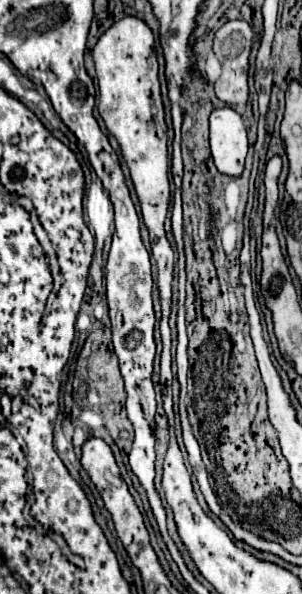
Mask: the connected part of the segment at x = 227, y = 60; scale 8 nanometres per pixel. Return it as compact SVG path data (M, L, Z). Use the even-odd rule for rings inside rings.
M244 19L228 21L216 31L214 53L216 53L218 61L222 63L222 75L214 83L214 91L216 91L216 97L220 101L224 101L226 105L236 107L236 105L248 103L248 97L250 97L250 91L248 91L248 57L252 51L252 41L254 41L254 31Z

